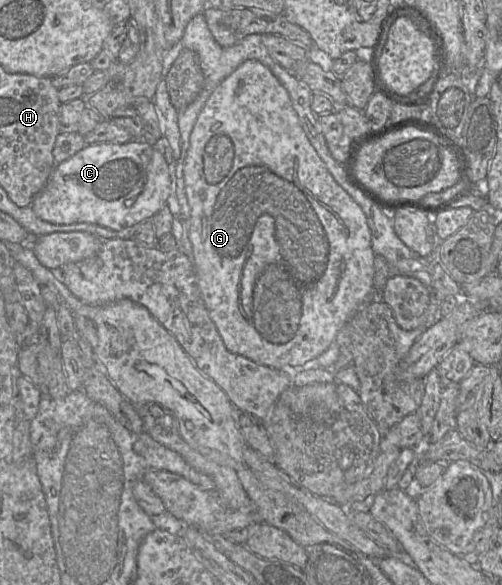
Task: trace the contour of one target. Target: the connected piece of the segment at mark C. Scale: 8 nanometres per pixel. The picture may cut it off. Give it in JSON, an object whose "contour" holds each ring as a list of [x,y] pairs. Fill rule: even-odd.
{"contour":[[[132,139],[127,143],[102,142],[96,144],[88,144],[82,150],[80,150],[67,160],[63,161],[60,164],[56,164],[44,188],[35,196],[30,206],[37,217],[49,223],[92,223],[112,230],[122,230],[124,228],[134,226],[142,221],[152,220],[153,216],[167,204],[167,201],[171,194],[173,194],[173,183],[170,176],[170,166],[166,161],[164,155],[153,145],[150,145],[149,143],[142,140]],[[149,152],[150,156],[148,158],[148,161],[144,161],[142,157],[143,154],[145,155]]]}

